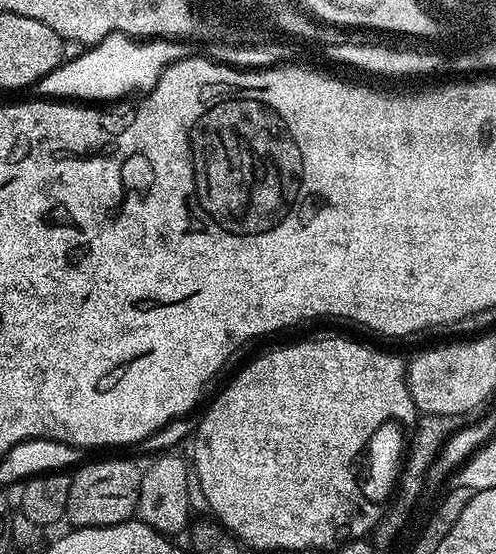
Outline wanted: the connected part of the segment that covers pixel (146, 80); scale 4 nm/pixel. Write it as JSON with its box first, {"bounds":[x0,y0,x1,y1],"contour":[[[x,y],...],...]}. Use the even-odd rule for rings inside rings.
{"bounds":[33,40,189,112],"contour":[[[135,40],[131,46],[131,62],[64,61],[49,76],[33,87],[34,97],[44,102],[77,100],[81,108],[97,112],[101,104],[133,102],[140,104],[157,80],[165,78],[173,60],[181,60],[189,54],[189,40]]]}

